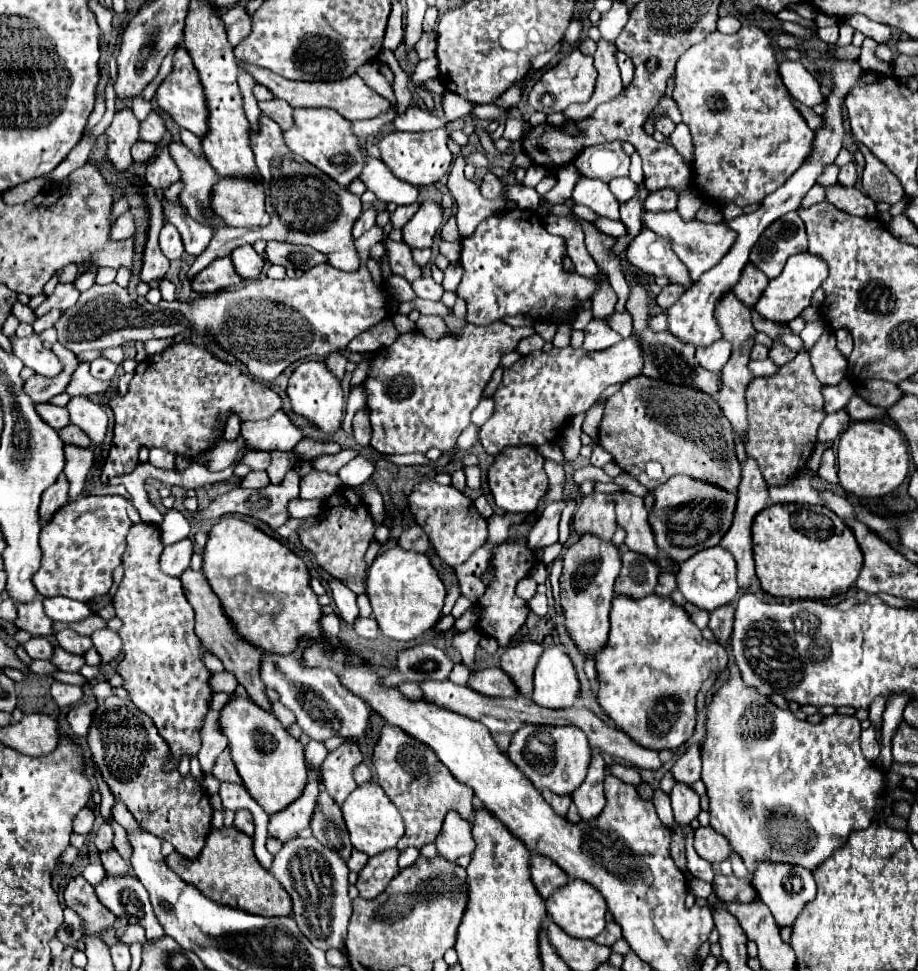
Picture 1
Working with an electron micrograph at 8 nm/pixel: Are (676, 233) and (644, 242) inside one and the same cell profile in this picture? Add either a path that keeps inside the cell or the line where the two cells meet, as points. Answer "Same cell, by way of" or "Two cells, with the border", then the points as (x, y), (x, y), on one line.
Two cells, with the border (643, 229), (650, 229), (653, 233), (667, 238), (668, 242), (671, 242), (672, 250), (688, 269), (688, 276), (690, 276), (692, 282)

